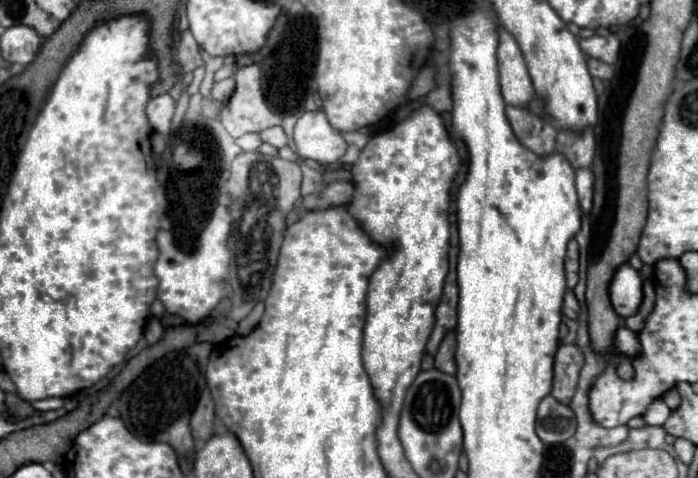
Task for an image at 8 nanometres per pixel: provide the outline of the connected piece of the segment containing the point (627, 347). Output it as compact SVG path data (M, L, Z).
M619 328L615 334L615 348L617 352L623 352L625 356L637 356L641 352L641 344L639 340L635 340L633 336L625 336L625 328Z

